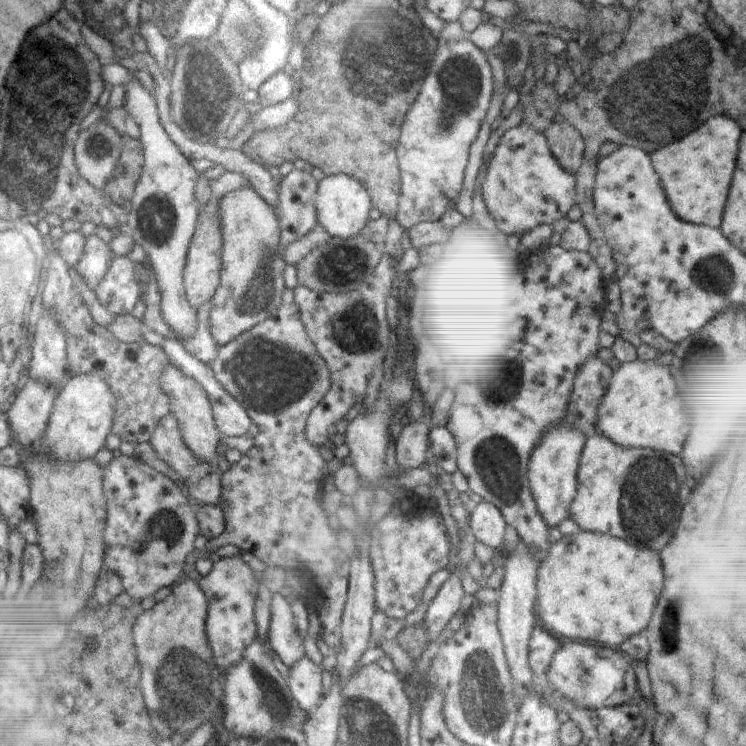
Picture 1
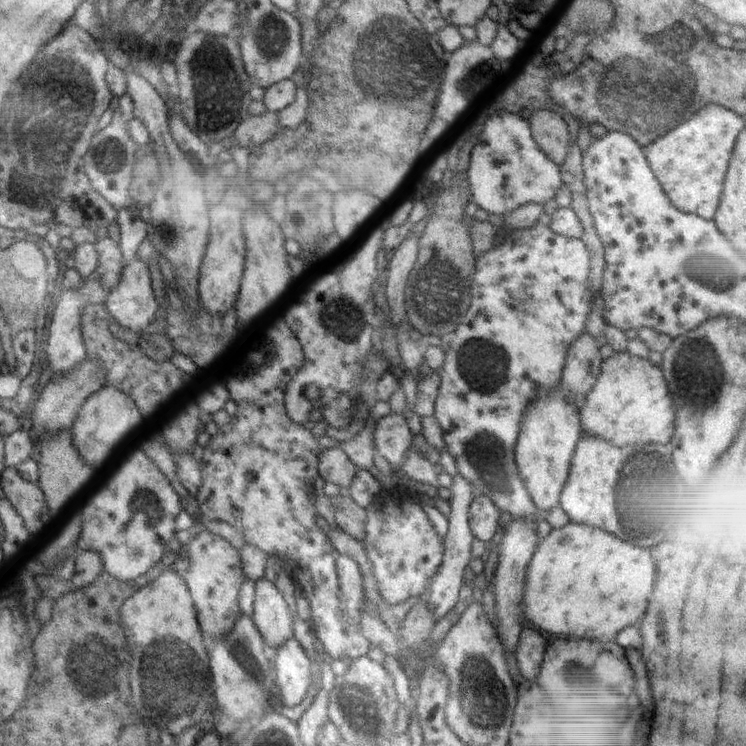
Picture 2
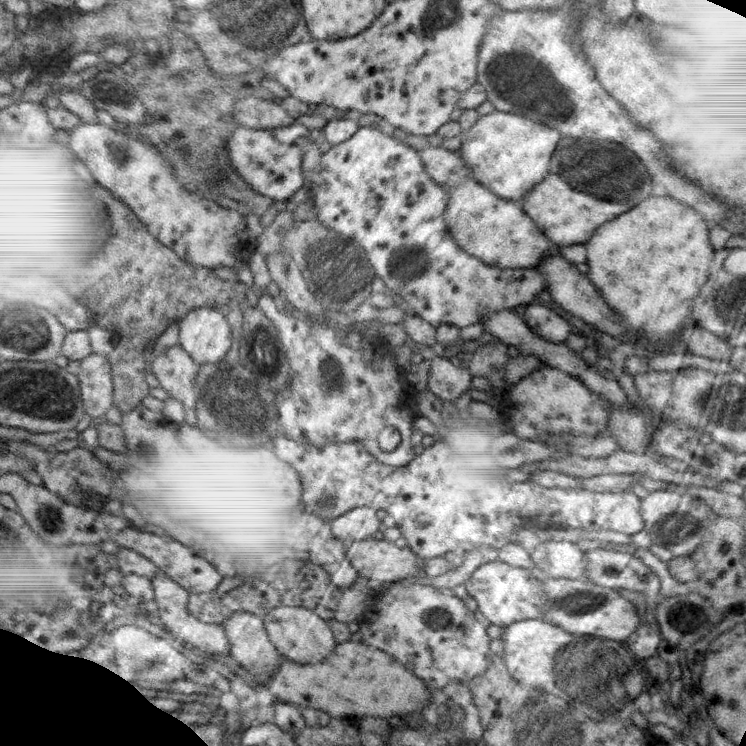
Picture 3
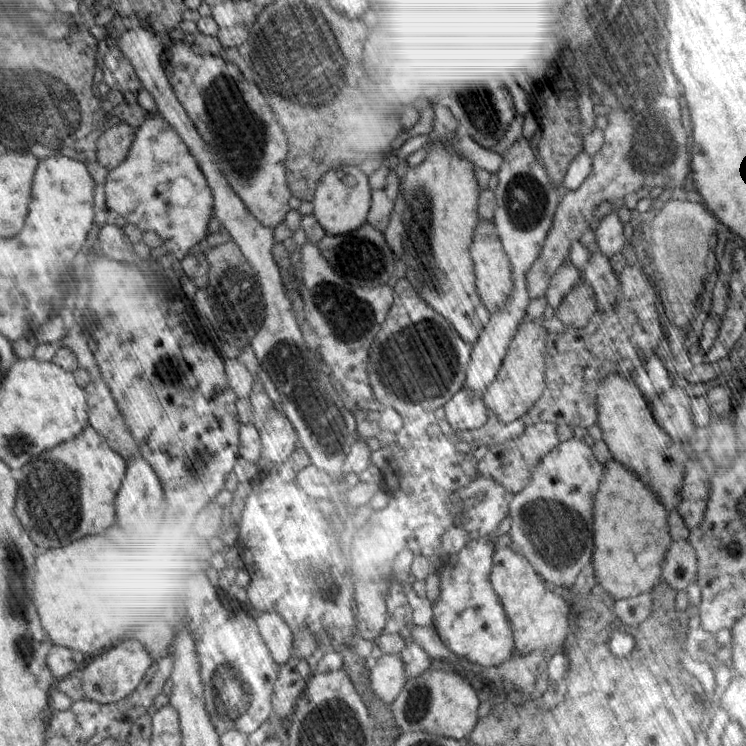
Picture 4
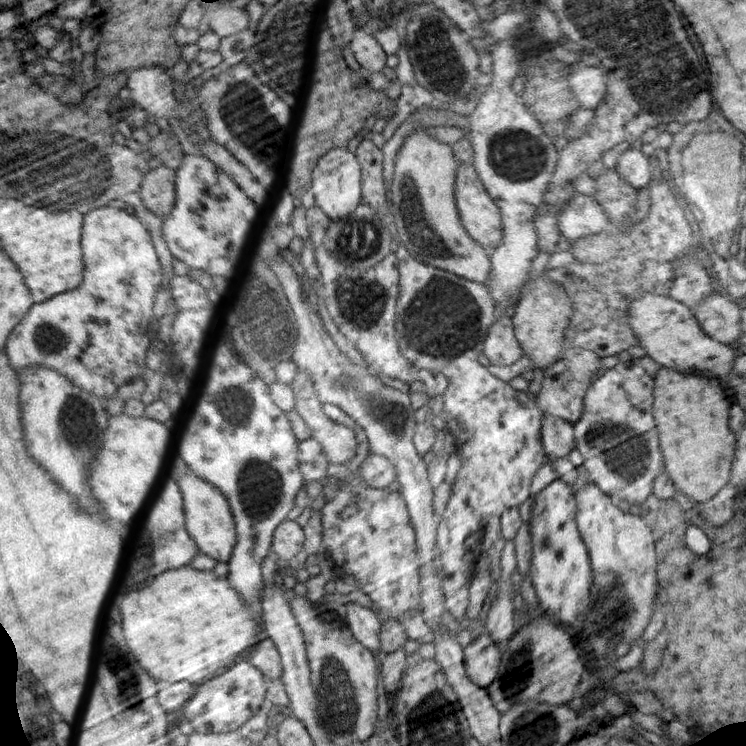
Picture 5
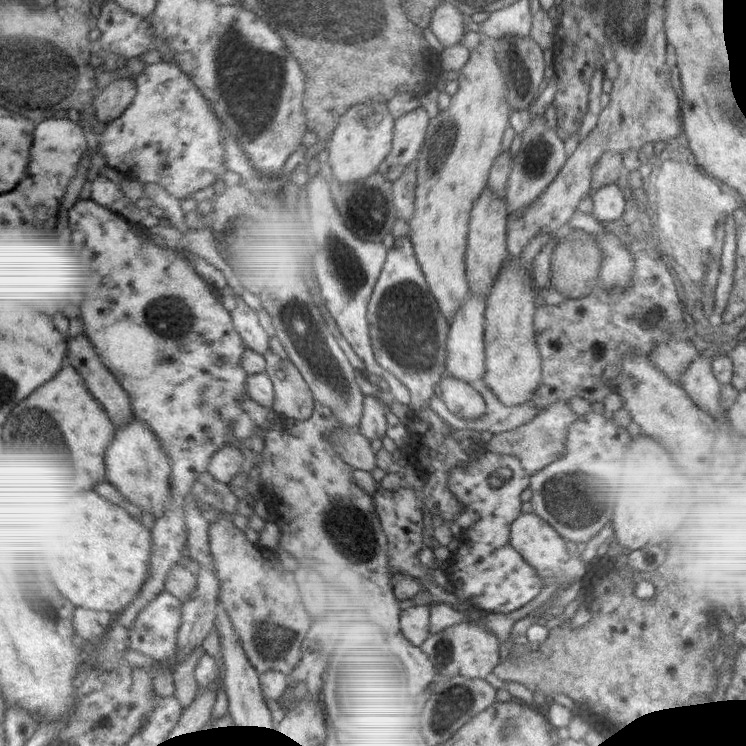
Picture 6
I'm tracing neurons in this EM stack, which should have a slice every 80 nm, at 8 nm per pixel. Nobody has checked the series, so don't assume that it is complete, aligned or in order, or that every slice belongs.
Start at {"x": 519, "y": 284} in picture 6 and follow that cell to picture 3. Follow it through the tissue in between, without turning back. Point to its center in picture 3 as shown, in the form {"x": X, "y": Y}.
{"x": 376, "y": 560}

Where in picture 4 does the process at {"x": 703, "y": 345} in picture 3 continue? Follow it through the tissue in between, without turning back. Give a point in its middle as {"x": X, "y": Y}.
{"x": 156, "y": 635}

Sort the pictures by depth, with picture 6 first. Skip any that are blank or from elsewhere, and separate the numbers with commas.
6, 4, 5, 1, 2, 3

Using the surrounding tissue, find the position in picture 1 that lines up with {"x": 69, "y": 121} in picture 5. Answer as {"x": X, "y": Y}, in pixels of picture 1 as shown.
{"x": 623, "y": 57}

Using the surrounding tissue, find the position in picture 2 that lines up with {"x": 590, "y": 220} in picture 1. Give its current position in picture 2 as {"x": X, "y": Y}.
{"x": 578, "y": 209}

